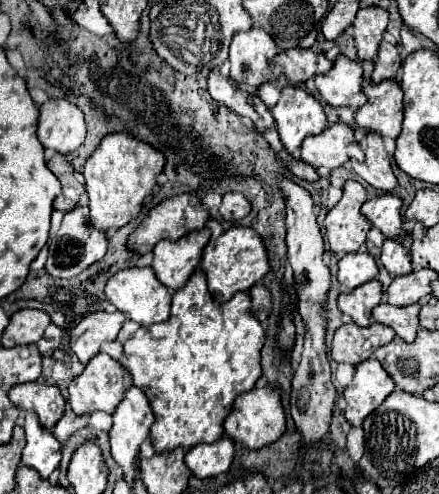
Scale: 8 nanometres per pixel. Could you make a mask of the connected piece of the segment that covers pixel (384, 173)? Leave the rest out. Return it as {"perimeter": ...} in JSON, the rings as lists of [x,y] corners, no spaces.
{"perimeter":[[[368,132],[362,140],[360,146],[366,154],[364,162],[352,162],[352,170],[364,178],[372,188],[380,192],[392,192],[396,188],[396,176],[390,168],[390,158],[386,154],[382,136],[376,132]]]}

